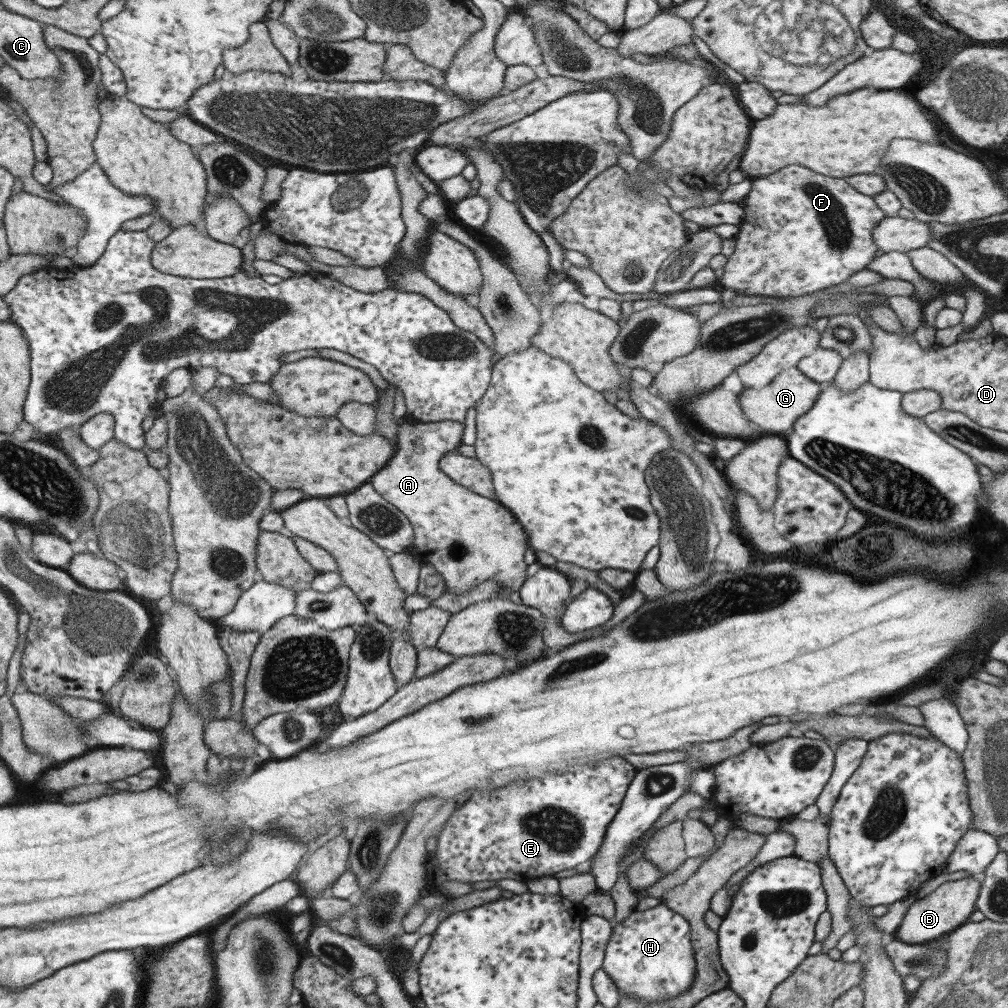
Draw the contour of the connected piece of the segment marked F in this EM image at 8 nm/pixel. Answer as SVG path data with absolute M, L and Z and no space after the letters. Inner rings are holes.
M787 166L787 168L777 170L775 174L756 178L757 180L751 179L749 192L740 201L744 215L742 216L741 222L737 225L739 233L734 238L734 251L728 256L727 262L723 265L723 274L717 280L724 289L729 288L729 290L733 290L736 294L745 296L768 296L769 298L776 299L807 295L821 291L825 287L833 286L834 284L845 283L848 276L860 271L871 262L873 254L878 249L872 241L873 228L885 217L883 212L877 208L871 196L857 192L845 182L844 178L823 176L817 174L817 172L811 172L807 168L801 168L801 166Z

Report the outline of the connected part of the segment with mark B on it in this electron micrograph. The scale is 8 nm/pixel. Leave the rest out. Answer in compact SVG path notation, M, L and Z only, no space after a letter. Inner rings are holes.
M965 877L959 880L947 881L921 899L916 899L907 908L901 923L892 937L907 945L917 945L928 941L940 940L954 929L964 924L974 912L974 905L980 889L980 879Z

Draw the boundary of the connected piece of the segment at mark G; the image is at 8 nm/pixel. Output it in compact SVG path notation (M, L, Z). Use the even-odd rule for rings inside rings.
M789 367L783 369L761 388L742 389L738 394L738 402L743 414L750 420L754 428L757 426L766 432L773 432L773 434L781 432L782 435L786 430L792 428L793 421L798 416L811 408L821 388L822 384L813 382L796 367Z

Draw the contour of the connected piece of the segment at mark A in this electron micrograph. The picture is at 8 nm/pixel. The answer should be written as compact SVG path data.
M405 420L396 431L393 456L368 484L405 515L412 528L412 556L441 575L446 592L461 594L484 580L494 580L502 588L501 598L505 598L519 590L526 579L523 554L528 548L528 536L505 507L455 484L439 469L439 460L462 443L463 428L459 422L407 424Z

